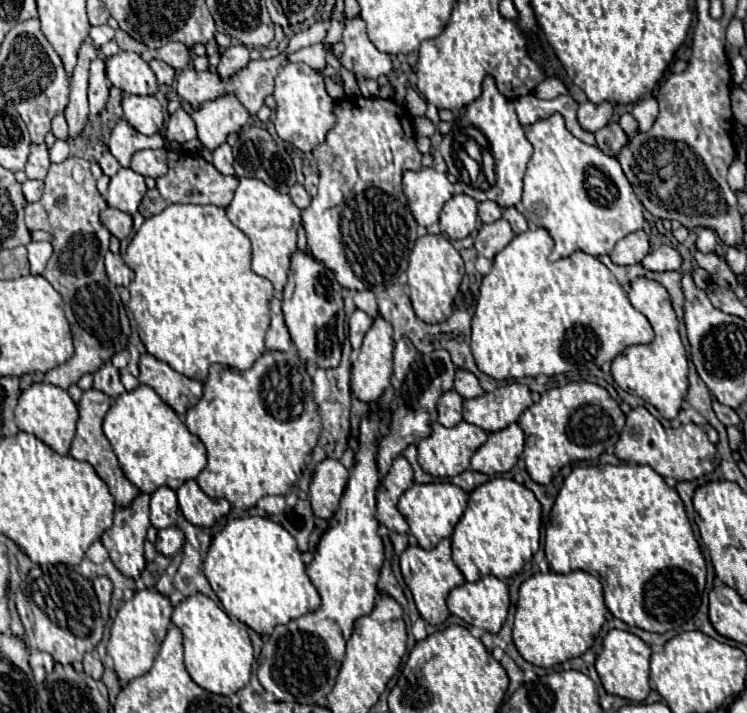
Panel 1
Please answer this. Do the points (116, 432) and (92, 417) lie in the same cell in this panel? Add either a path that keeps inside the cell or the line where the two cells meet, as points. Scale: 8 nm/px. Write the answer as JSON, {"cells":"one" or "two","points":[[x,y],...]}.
{"cells":"two","points":[[112,398],[111,408],[103,421],[102,428],[115,455],[117,455],[125,477],[139,489],[140,493]]}

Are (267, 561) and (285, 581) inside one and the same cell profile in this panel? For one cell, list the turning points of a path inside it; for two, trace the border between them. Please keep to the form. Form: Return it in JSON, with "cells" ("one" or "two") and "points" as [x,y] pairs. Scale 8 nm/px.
{"cells":"one","points":[[273,575]]}

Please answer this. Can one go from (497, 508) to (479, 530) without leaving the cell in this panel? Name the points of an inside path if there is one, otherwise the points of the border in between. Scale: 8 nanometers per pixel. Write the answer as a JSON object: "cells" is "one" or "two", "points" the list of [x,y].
{"cells":"one","points":[[480,532]]}

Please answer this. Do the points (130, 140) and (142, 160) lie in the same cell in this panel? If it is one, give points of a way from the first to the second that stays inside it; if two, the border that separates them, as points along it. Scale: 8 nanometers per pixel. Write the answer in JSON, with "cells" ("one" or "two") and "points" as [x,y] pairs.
{"cells":"two","points":[[130,168],[131,159],[133,158],[133,155],[137,153],[137,151],[164,148]]}

